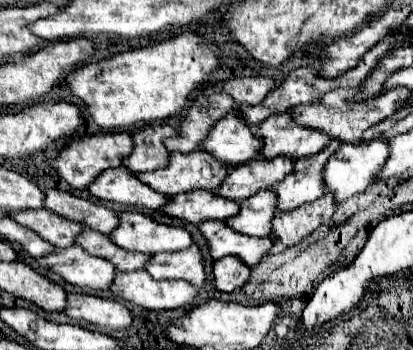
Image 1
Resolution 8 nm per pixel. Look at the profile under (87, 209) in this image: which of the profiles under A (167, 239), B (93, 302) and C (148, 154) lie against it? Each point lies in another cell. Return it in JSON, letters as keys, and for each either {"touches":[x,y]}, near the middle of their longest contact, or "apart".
{"A":{"touches":[117,224]},"B":"apart","C":"apart"}

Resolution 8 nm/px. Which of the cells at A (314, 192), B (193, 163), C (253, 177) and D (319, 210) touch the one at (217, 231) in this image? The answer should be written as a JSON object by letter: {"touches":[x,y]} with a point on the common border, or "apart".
{"A":"apart","B":"apart","C":"apart","D":{"touches":[271,243]}}

